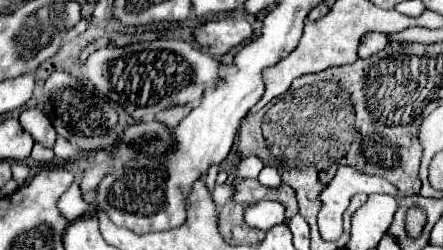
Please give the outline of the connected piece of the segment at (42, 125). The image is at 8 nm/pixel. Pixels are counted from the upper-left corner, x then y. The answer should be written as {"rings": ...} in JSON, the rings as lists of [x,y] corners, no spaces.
{"rings":[[[29,107],[29,109],[21,111],[19,123],[37,143],[41,143],[43,147],[53,149],[53,145],[57,141],[57,133],[55,133],[51,121],[41,111],[41,107]]]}

